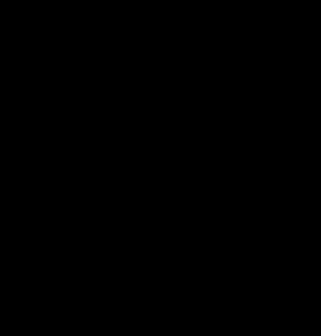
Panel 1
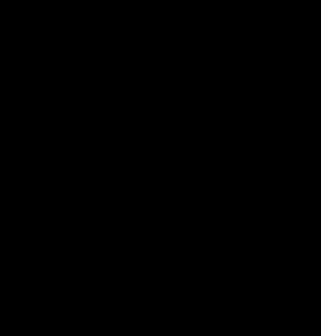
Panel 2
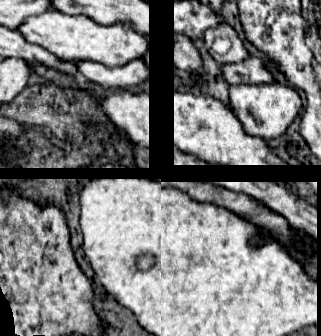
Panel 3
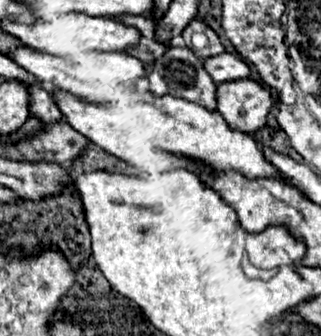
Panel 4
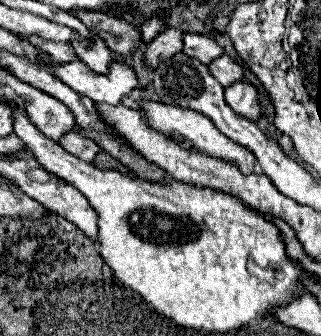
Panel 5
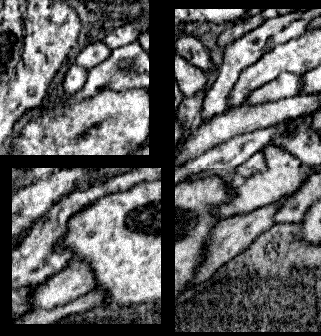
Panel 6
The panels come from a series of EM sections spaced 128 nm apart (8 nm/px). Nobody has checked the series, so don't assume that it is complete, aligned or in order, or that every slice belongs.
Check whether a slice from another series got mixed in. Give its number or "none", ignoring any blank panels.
none

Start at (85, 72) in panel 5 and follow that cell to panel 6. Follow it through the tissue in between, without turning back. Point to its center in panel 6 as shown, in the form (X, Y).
(287, 85)

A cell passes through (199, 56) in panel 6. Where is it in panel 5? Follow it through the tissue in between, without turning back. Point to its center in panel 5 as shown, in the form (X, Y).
(153, 28)

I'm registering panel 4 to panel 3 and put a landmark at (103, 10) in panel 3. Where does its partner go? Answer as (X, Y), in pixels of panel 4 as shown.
(111, 4)

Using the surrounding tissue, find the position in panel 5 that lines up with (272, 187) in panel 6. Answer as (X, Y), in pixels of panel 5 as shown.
(62, 191)

